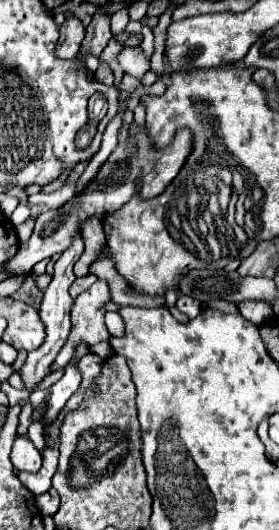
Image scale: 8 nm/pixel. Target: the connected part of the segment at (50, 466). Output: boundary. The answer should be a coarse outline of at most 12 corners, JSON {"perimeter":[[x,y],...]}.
{"perimeter":[[46,448],[38,472],[20,472],[20,482],[36,496],[50,490],[58,464],[56,448]]}

